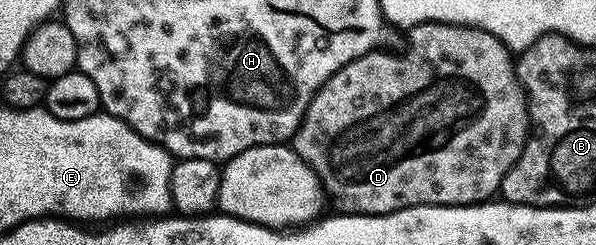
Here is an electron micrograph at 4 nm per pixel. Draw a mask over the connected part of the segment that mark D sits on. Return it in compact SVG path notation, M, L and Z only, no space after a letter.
M427 21L407 30L406 48L403 51L373 51L346 63L346 67L330 75L330 79L326 79L326 83L322 83L322 87L316 92L302 123L296 128L296 134L290 139L290 145L316 172L325 194L330 198L331 204L333 201L340 208L337 210L341 214L357 213L363 217L373 217L423 205L454 207L479 205L493 200L500 192L500 184L506 171L510 171L510 167L514 167L514 163L524 153L524 144L528 142L529 136L528 98L516 74L513 50L506 48L494 35L490 35L490 31L482 31L469 25L451 25L445 21Z

